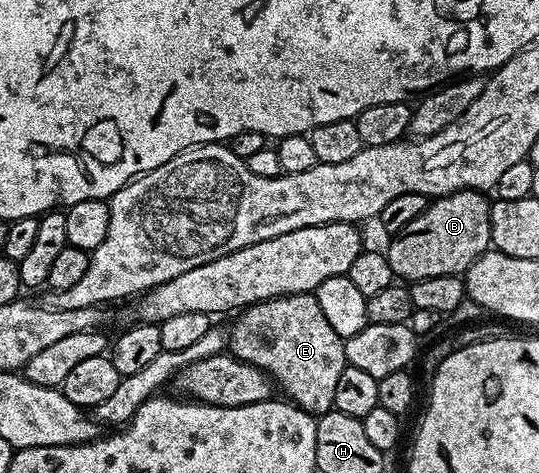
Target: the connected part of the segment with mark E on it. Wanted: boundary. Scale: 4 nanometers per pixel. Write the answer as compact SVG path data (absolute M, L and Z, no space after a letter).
M303 292L302 294L294 294L293 296L279 296L273 300L263 300L257 304L252 304L246 309L243 309L235 317L236 321L233 322L232 328L228 332L228 347L227 351L233 356L237 356L242 362L250 362L254 366L258 366L263 370L268 377L272 379L273 385L277 389L280 388L285 397L291 403L296 404L303 412L311 412L313 414L323 414L325 412L333 411L332 403L334 402L334 389L338 386L338 378L342 374L342 370L347 365L348 359L344 353L344 340L338 334L334 334L334 329L330 327L330 322L326 322L326 318L322 314L322 306L318 306L315 295L311 292Z

